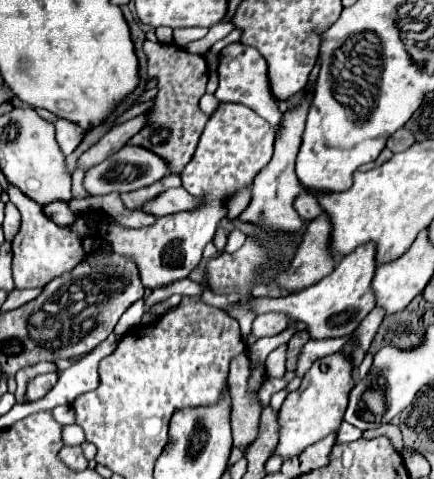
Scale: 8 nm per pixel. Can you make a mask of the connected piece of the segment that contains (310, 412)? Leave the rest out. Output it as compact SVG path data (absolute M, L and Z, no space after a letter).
M343 353L327 355L311 365L301 381L301 387L289 393L279 409L279 443L273 455L289 459L305 451L311 443L317 443L325 435L337 431L347 409L349 391L355 385L351 379L351 369L351 357Z

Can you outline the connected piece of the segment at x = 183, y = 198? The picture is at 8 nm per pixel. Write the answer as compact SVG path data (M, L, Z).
M177 187L177 189L167 189L159 197L155 197L153 201L145 203L143 211L161 217L161 215L167 215L167 213L193 209L195 205L197 205L197 199L193 195L189 195L183 187Z

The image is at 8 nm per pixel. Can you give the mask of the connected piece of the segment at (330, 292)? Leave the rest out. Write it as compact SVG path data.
M371 243L357 247L345 255L331 275L323 281L287 297L251 297L247 301L251 310L257 315L262 313L285 313L291 321L301 321L307 325L311 339L331 339L345 337L355 331L361 319L375 307L375 297L371 291L371 279L375 273L375 247Z

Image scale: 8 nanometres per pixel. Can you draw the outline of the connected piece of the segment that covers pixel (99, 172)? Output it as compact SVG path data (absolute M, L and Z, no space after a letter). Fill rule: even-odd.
M125 145L119 153L107 157L103 163L91 167L91 171L85 173L85 189L89 195L107 195L107 193L125 193L125 191L135 191L147 185L157 183L169 173L167 161L159 159L159 155L147 151L145 147L135 147L135 145Z

